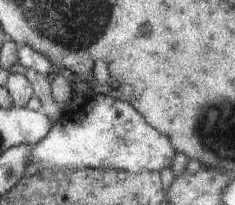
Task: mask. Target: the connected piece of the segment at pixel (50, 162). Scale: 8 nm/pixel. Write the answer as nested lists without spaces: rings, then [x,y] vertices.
[[[94,93],[87,98],[82,106],[82,121],[80,112],[68,110],[62,116],[60,122],[54,122],[50,132],[44,136],[34,148],[28,152],[29,164],[35,165],[40,171],[80,171],[82,168],[116,168],[116,170],[128,170],[128,172],[160,172],[165,168],[171,168],[172,160],[176,156],[176,150],[168,142],[168,136],[160,134],[150,124],[146,123],[144,116],[140,116],[128,102],[116,100],[104,94]]]

